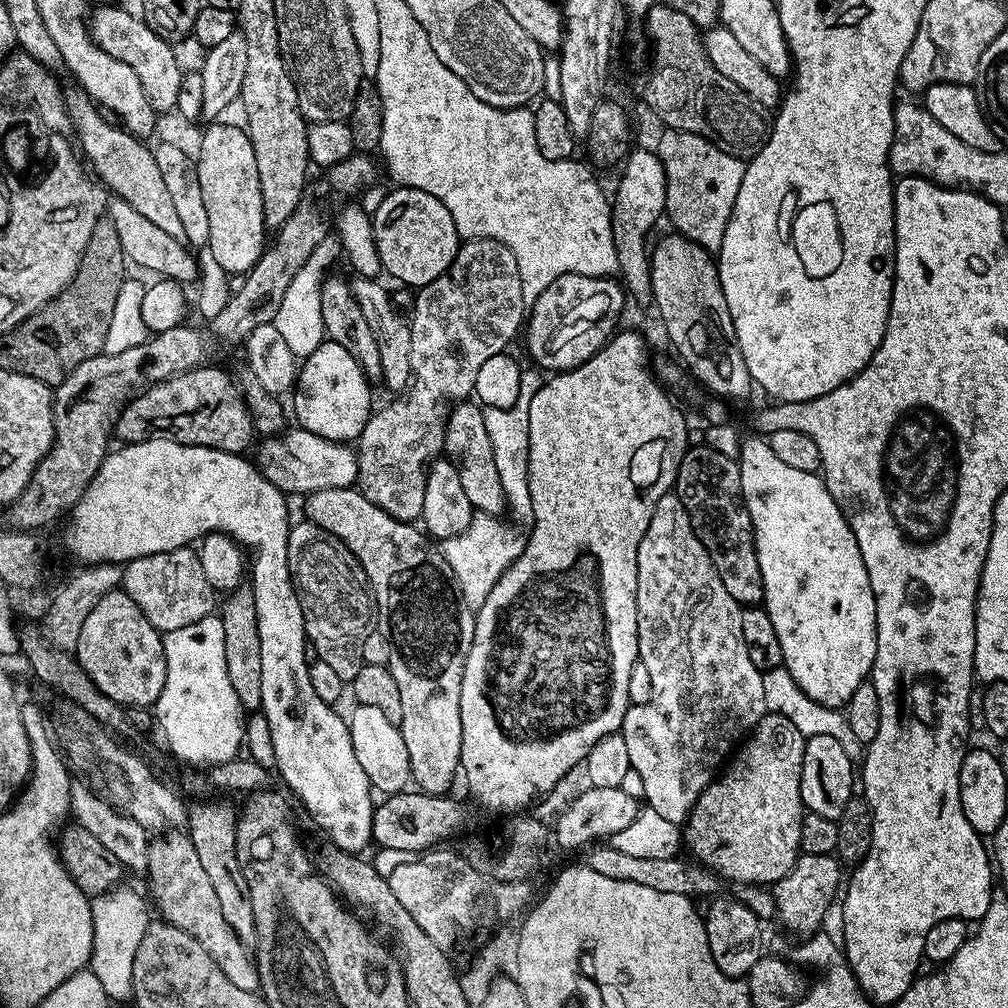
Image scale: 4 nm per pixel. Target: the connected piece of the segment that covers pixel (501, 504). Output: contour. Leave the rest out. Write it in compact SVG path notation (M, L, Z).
M460 402L447 413L444 422L444 452L458 470L458 478L470 498L473 509L485 516L499 517L506 508L506 497L502 490L502 478L498 478L498 466L494 462L492 434L484 421L484 412L476 402Z

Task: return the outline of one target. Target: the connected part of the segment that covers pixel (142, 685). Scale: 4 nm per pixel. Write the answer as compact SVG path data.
M123 590L106 594L106 598L90 610L74 655L82 670L90 674L94 686L125 709L151 709L162 694L167 674L163 635L148 621L146 614L138 610L138 602Z

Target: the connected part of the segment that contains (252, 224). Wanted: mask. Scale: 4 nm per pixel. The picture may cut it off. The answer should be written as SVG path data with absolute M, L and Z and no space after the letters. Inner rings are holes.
M221 122L209 123L209 128L205 130L204 137L200 140L200 160L195 161L196 177L198 182L202 186L202 198L204 199L204 205L206 206L206 214L208 215L208 243L206 245L207 251L212 252L217 262L224 267L225 271L229 274L246 274L252 269L258 262L258 258L264 255L266 247L266 239L264 240L264 232L266 233L266 225L264 222L264 199L260 193L260 178L258 176L258 162L256 161L256 155L254 154L254 146L250 142L247 131L243 127L235 128L232 124L220 124Z

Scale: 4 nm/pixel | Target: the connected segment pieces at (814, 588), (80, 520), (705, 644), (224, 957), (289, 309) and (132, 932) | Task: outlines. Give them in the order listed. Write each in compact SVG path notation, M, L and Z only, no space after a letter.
M752 436L749 440L748 438L741 439L738 463L744 505L747 506L752 519L752 533L756 536L758 566L762 570L762 582L764 583L762 607L770 614L770 622L774 622L774 630L778 633L778 642L782 646L782 658L784 659L782 667L814 702L840 710L847 705L850 694L854 694L854 690L858 690L858 686L862 686L862 682L869 679L872 663L876 657L876 595L870 586L870 574L866 574L866 562L862 562L862 550L858 550L858 542L823 479L815 472L793 470L791 466L786 466L786 462L781 462L774 455L774 450L770 450L765 437L760 436Z
M153 436L150 440L138 440L135 442L125 443L124 448L120 448L117 452L109 451L97 472L93 475L93 480L89 482L88 488L82 494L81 500L71 508L70 515L67 517L68 525L64 528L64 548L76 560L81 560L81 565L89 564L119 564L121 566L128 563L134 558L146 558L150 554L162 554L170 550L178 550L179 548L189 547L193 542L198 542L206 534L211 532L224 532L231 536L241 549L249 550L252 548L252 556L250 552L250 587L254 594L254 606L258 610L258 639L262 642L262 702L260 708L264 721L268 723L270 730L270 738L274 746L274 758L276 759L274 768L280 771L280 776L284 779L284 784L304 803L306 811L312 815L312 820L318 827L324 828L324 832L329 841L337 844L343 852L353 854L363 853L367 844L373 843L372 838L372 813L374 811L373 793L370 791L370 785L366 778L366 770L362 770L358 758L354 758L354 746L350 738L350 730L348 729L348 721L343 715L339 716L335 712L336 708L331 704L327 704L322 698L318 698L308 673L310 656L306 651L306 637L304 635L304 615L302 614L302 606L300 599L296 597L296 585L292 582L290 574L290 566L288 565L288 529L290 527L290 519L288 520L288 504L285 493L279 492L271 484L267 478L260 473L259 467L251 459L243 460L243 455L235 452L223 452L217 448L207 448L206 446L194 446L193 444L183 444L177 440L166 436Z
M675 494L658 498L658 502L652 505L650 526L646 526L642 534L642 542L638 546L638 590L636 591L635 614L638 622L637 640L640 651L638 660L645 664L647 673L650 674L652 693L646 703L633 704L629 707L619 733L626 738L626 754L630 754L631 771L640 779L640 788L644 791L645 798L648 799L646 800L647 807L654 809L659 817L666 818L668 822L679 826L687 821L692 807L696 805L696 800L703 794L704 787L712 783L718 769L729 759L733 749L741 743L742 737L751 733L756 723L768 712L766 702L763 700L764 673L754 666L754 662L750 662L750 654L746 654L746 642L742 642L741 607L738 601L730 598L730 594L726 594L726 586L722 586L722 578L718 578L718 570L714 570L714 562L710 562L710 554L706 554L706 546L698 542L698 534L694 534L694 526L690 526L690 518L680 499Z
M186 834L180 836L164 836L161 840L153 839L149 850L149 866L146 873L148 888L152 891L151 903L161 917L168 923L178 926L178 930L186 930L190 938L202 942L202 948L214 962L218 962L218 970L234 982L234 986L242 990L260 992L260 971L256 968L255 959L249 949L230 930L230 922L226 922L218 897L214 894L214 886L206 870L202 870L202 861L198 858L198 850L194 850L194 842Z
M329 232L326 238L322 238L303 266L294 274L294 279L287 286L273 320L278 334L281 334L282 338L286 340L287 346L297 358L307 358L326 338L321 308L321 289L326 274L324 272L326 267L332 265L343 255L341 239L335 236L335 233Z
M117 886L110 892L103 892L101 896L95 897L92 900L92 917L94 918L94 946L92 947L92 958L90 961L90 971L98 974L98 982L102 982L102 990L106 990L109 1001L116 1002L116 1000L132 1000L132 987L134 986L134 953L137 952L138 946L142 942L142 934L146 934L148 925L150 923L150 915L148 916L148 908L150 912L150 904L147 899L144 900L132 888L124 888L125 886Z

